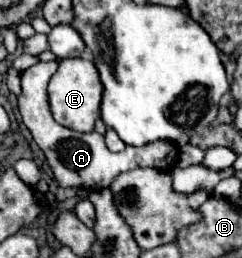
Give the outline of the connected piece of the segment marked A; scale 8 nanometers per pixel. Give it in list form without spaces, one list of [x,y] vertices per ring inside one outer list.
[[[48,61],[48,63],[38,63],[32,65],[30,69],[22,71],[22,93],[18,95],[18,107],[20,107],[20,115],[22,115],[22,123],[30,129],[36,145],[44,151],[48,165],[54,171],[54,177],[58,181],[60,187],[74,187],[74,189],[86,189],[86,191],[96,191],[102,187],[108,187],[110,181],[122,173],[122,171],[130,171],[134,167],[140,167],[138,157],[136,157],[136,149],[134,147],[126,147],[120,153],[112,153],[106,143],[104,137],[96,131],[92,133],[78,133],[72,131],[60,123],[54,121],[50,109],[48,109],[48,95],[46,95],[46,85],[50,81],[50,75],[56,73],[58,69],[58,61]]]

